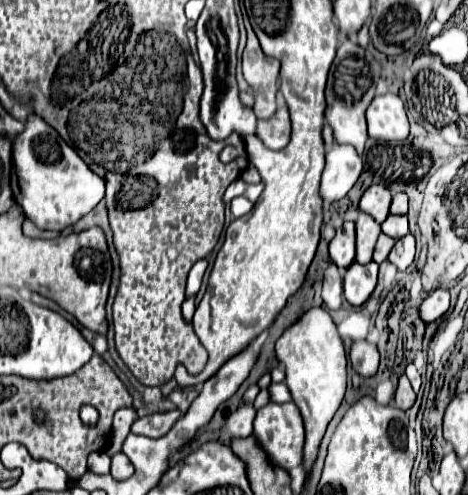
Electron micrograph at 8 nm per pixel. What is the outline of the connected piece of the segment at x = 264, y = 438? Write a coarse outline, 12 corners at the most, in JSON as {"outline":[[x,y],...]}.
{"outline":[[269,402],[253,436],[269,464],[303,462],[305,430],[293,402]]}

